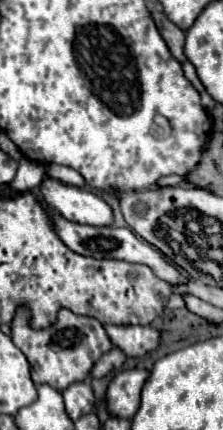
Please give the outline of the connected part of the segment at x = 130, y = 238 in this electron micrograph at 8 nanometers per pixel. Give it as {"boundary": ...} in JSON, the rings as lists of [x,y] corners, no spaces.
{"boundary":[[[54,213],[52,217],[54,217],[56,229],[58,229],[58,235],[62,237],[62,241],[80,255],[88,255],[88,257],[96,257],[96,259],[122,259],[122,261],[130,261],[130,263],[142,263],[142,265],[148,265],[166,283],[172,283],[172,285],[188,283],[188,277],[182,275],[182,271],[178,267],[168,263],[156,247],[142,241],[128,227],[112,227],[112,225],[108,225],[108,227],[90,227],[90,225],[80,225],[80,223],[66,221],[58,213]]]}

